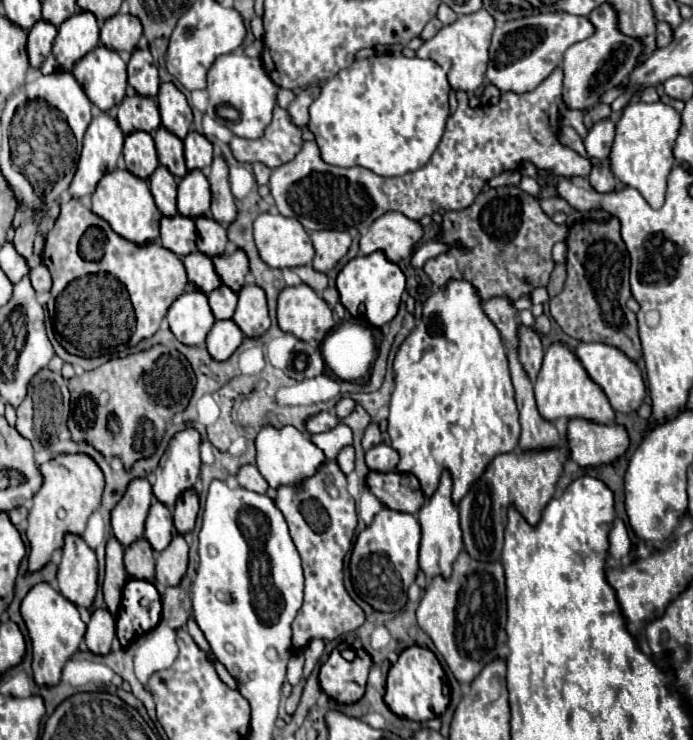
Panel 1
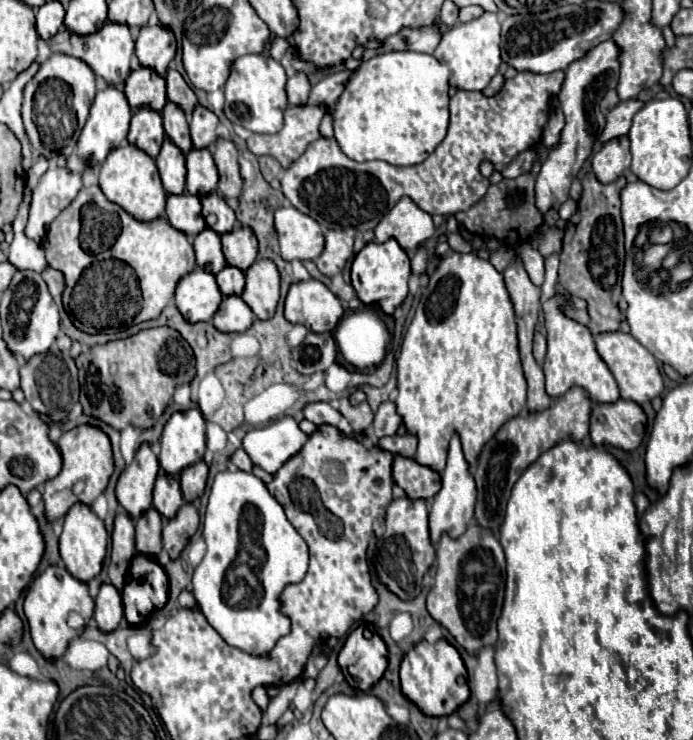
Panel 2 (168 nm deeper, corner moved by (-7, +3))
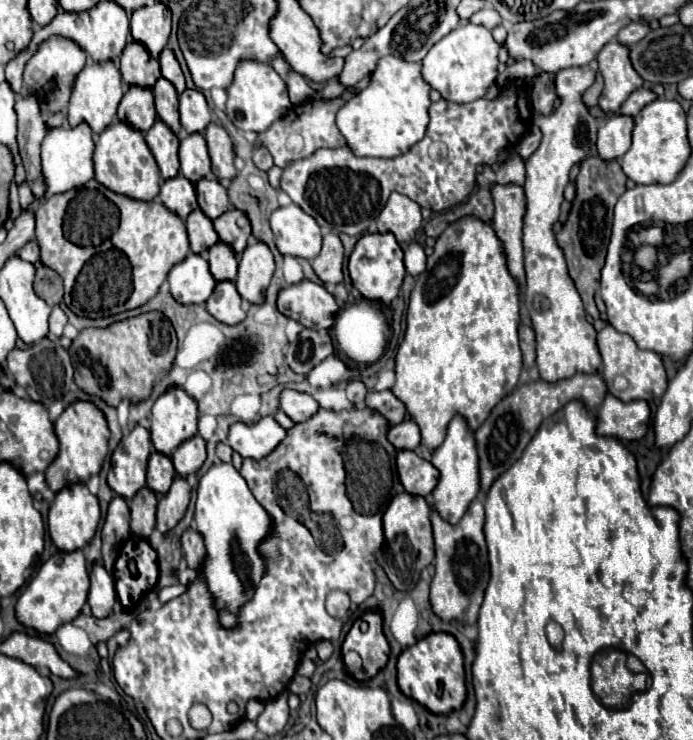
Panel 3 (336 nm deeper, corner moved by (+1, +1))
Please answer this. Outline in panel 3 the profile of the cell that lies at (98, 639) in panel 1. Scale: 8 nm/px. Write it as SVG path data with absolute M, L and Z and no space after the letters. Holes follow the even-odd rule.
M92 564L90 572L90 592L88 592L88 604L92 608L92 614L96 618L106 618L112 612L112 606L116 602L116 588L112 574L100 564Z

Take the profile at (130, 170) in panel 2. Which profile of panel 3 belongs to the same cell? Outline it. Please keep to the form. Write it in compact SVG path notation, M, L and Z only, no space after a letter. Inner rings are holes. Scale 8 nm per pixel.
M116 120L112 126L108 126L104 132L98 134L96 142L96 152L94 152L94 170L96 170L96 180L104 184L106 188L126 194L130 198L138 200L154 200L156 194L160 192L160 170L154 160L154 154L150 152L144 134L136 132L126 122Z

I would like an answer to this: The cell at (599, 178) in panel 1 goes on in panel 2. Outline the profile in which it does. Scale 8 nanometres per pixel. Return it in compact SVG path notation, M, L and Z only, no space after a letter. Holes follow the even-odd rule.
M626 136L606 142L602 150L592 158L592 170L598 182L604 184L616 182L616 178L620 178L628 168L630 168L630 150Z

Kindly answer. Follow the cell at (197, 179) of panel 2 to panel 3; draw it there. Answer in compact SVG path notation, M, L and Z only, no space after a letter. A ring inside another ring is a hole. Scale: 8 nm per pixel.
M200 132L188 134L180 140L180 174L192 180L194 184L202 176L212 176L206 140Z

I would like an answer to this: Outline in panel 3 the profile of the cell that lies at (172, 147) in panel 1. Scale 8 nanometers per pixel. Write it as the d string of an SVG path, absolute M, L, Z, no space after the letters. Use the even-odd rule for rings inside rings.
M160 76L160 80L154 84L152 92L156 98L156 112L158 112L160 120L164 120L178 134L180 114L178 114L178 92L176 92L174 84Z

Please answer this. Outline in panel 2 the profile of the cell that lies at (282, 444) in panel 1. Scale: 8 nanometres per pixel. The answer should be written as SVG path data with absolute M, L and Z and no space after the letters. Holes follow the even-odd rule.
M282 416L264 428L250 430L242 448L262 470L276 474L292 454L298 454L308 442L308 436L300 430L298 422L290 416Z

